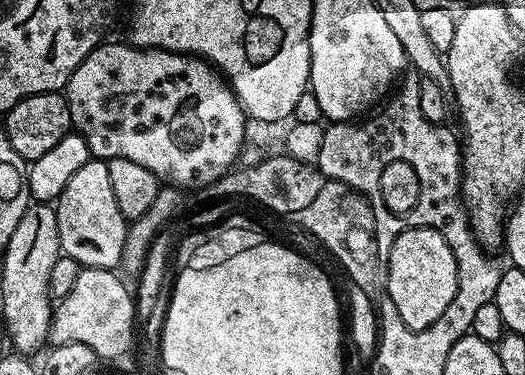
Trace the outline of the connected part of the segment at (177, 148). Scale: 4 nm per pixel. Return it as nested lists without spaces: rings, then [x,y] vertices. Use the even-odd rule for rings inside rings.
[[[105,41],[94,47],[75,73],[71,73],[63,94],[69,103],[72,130],[87,141],[92,158],[108,161],[127,157],[127,161],[151,169],[158,181],[171,187],[206,187],[226,174],[238,162],[243,150],[245,110],[221,72],[196,55],[161,51],[158,47],[135,47],[125,41]]]

